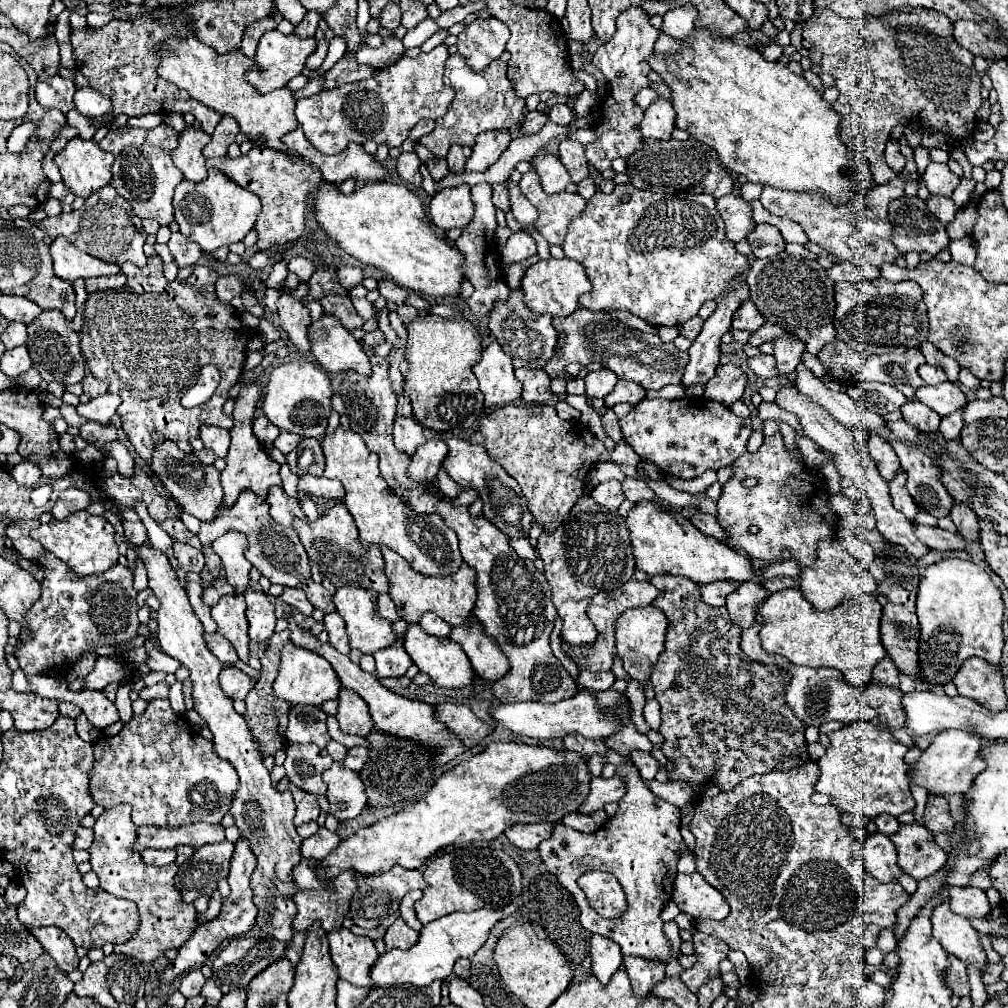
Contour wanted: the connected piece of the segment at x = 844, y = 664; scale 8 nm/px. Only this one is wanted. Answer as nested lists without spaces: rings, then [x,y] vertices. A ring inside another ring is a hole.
[[[789,588],[789,590],[781,590],[777,594],[771,594],[765,598],[765,602],[761,602],[761,606],[757,606],[757,620],[763,624],[759,638],[761,644],[765,648],[765,652],[769,654],[779,654],[785,656],[787,660],[791,660],[793,664],[799,666],[811,666],[811,668],[835,668],[839,670],[845,680],[857,688],[865,686],[871,682],[871,674],[875,664],[885,656],[885,648],[881,644],[879,638],[879,622],[881,622],[881,604],[875,600],[875,594],[863,594],[857,596],[849,602],[839,604],[833,610],[817,610],[813,608],[801,594],[799,588]]]

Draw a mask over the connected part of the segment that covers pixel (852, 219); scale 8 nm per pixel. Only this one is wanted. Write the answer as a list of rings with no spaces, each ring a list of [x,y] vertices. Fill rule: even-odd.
[[[893,178],[889,184],[875,186],[865,196],[863,210],[855,208],[855,206],[833,206],[821,194],[785,192],[785,190],[777,190],[773,186],[765,186],[759,200],[771,214],[777,214],[777,216],[797,222],[805,230],[805,234],[809,236],[811,242],[823,246],[837,260],[845,260],[845,262],[851,262],[857,266],[861,266],[861,264],[881,266],[883,262],[895,262],[895,258],[899,256],[899,250],[895,250],[895,246],[891,242],[891,226],[889,226],[887,206],[891,200],[903,196],[903,188],[905,188],[903,178]]]

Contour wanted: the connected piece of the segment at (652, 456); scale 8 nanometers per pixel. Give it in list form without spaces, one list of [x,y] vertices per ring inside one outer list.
[[[707,398],[643,400],[619,420],[625,442],[647,462],[657,464],[667,476],[697,478],[705,470],[731,466],[747,452],[751,420],[737,418],[727,406]]]

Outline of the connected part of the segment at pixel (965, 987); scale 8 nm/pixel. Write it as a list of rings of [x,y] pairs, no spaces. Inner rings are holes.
[[[949,956],[949,968],[943,974],[943,982],[951,988],[951,992],[959,998],[969,994],[969,978],[967,978],[967,966],[965,962],[959,962],[959,958]]]

